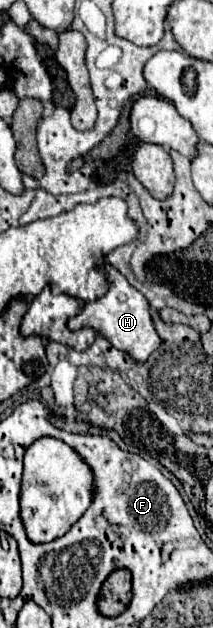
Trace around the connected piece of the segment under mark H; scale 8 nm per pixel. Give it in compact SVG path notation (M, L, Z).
M105 266L105 270L107 270L109 284L111 284L109 292L95 302L87 302L81 314L69 320L69 330L81 330L85 326L91 326L99 334L103 334L115 348L127 350L137 362L145 362L151 356L151 352L157 350L161 344L161 338L149 314L149 302L137 288L133 288L127 282L127 278L119 270L115 270L113 266Z

